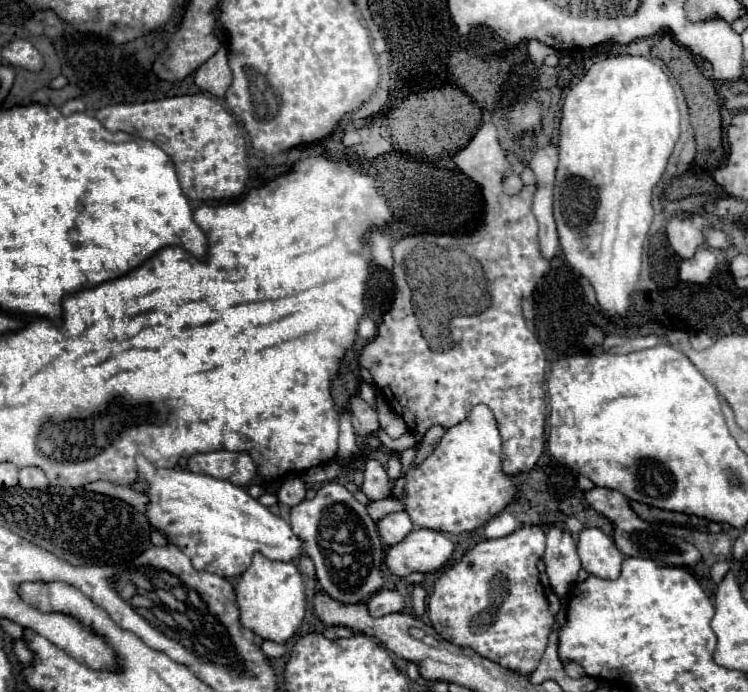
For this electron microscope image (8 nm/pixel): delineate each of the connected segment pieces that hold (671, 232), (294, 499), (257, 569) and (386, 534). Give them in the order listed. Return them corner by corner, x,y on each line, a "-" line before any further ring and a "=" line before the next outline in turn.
692,214
684,220
672,216
668,220
666,234
668,234
670,246
680,258
692,258
696,248
704,244
704,236
702,236
704,226
710,226
710,224
706,216
698,216
698,214
=
290,478
290,480
286,480
280,486
280,490
278,490
278,500
282,504
290,506
290,508
296,506
296,504
300,504
304,500
304,496
306,496
306,486
304,486
302,478
=
260,552
252,556
252,564
236,584
240,606
240,622
264,640
286,642
298,630
306,614
306,594
298,568
292,562
274,562
=
392,512
386,514
380,522
378,522
378,532
382,536
382,540
392,546
404,540
404,536
414,530
414,522
410,520
410,516
406,512

